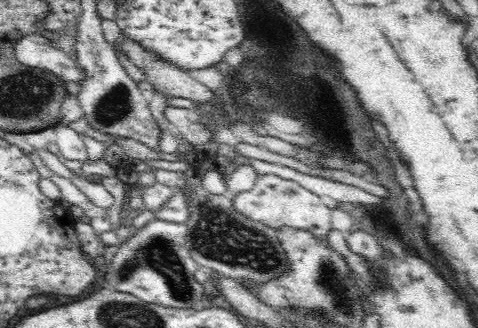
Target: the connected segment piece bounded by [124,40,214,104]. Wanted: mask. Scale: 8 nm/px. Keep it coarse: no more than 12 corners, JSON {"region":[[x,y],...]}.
{"region":[[124,40],[130,58],[146,66],[148,85],[194,102],[210,102],[214,91],[187,71],[154,60]]}

